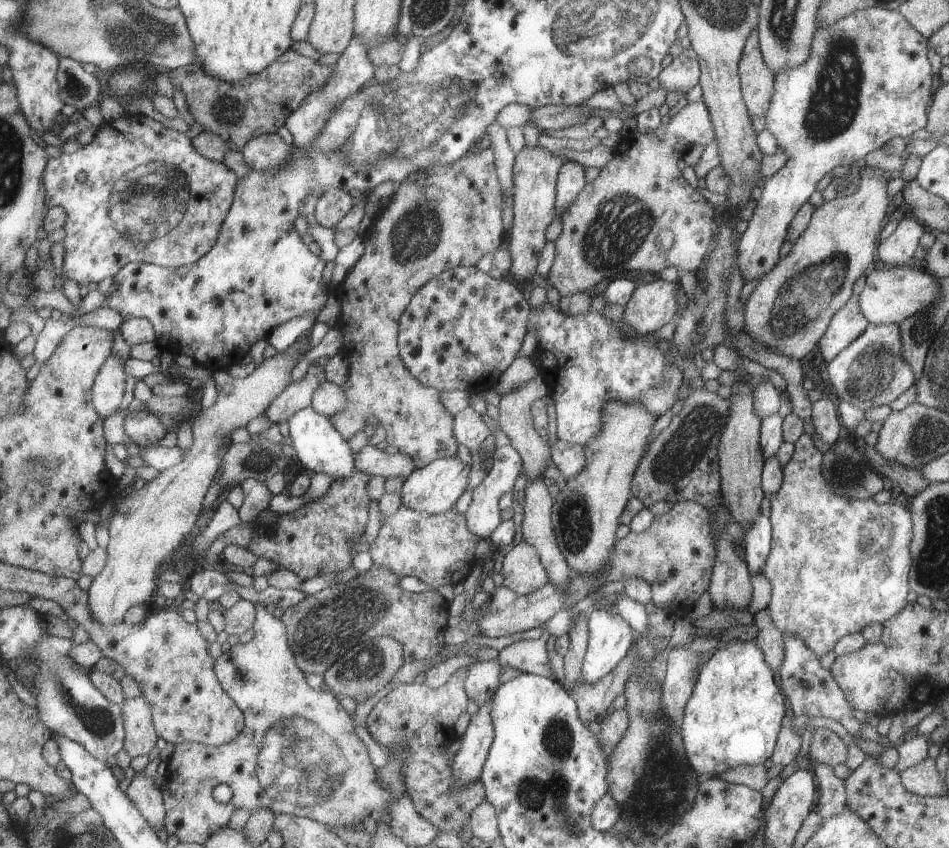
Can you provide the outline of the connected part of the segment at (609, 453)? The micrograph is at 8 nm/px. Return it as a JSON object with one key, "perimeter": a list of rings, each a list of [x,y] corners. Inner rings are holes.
{"perimeter":[[[638,401],[606,402],[601,408],[601,416],[604,417],[601,431],[583,446],[585,467],[565,480],[566,484],[553,500],[551,514],[558,546],[571,569],[578,574],[599,576],[599,584],[589,596],[606,584],[604,574],[616,542],[618,518],[633,496],[633,476],[650,448],[652,426],[656,422],[656,415]]]}

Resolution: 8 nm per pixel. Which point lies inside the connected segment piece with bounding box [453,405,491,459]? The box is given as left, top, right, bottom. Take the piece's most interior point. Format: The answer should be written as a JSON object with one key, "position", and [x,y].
{"position":[470,431]}

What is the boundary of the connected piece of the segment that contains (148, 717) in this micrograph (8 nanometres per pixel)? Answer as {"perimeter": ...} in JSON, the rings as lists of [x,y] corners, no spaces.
{"perimeter":[[[140,695],[133,699],[125,699],[121,708],[125,715],[126,754],[131,758],[157,755],[158,740],[162,740],[162,737],[153,721],[153,704]]]}

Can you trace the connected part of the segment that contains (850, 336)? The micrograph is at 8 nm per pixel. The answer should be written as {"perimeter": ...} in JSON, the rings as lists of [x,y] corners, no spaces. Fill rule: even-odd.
{"perimeter":[[[854,296],[833,316],[824,338],[820,340],[818,352],[823,360],[828,363],[834,360],[853,340],[863,334],[869,323],[859,305],[858,296]]]}

